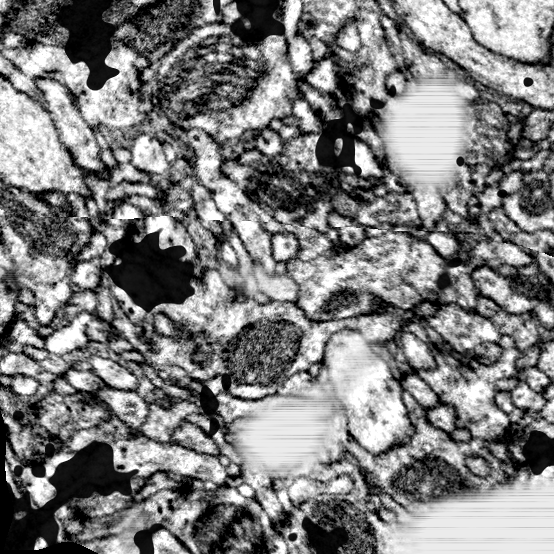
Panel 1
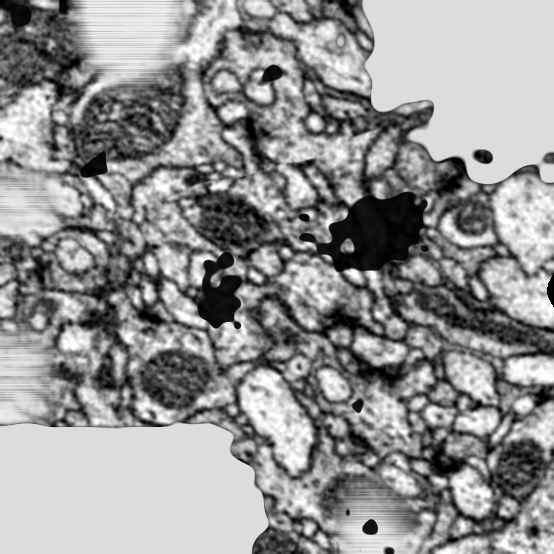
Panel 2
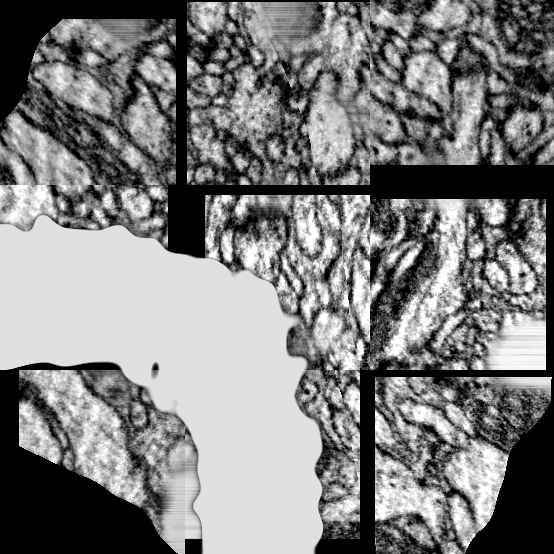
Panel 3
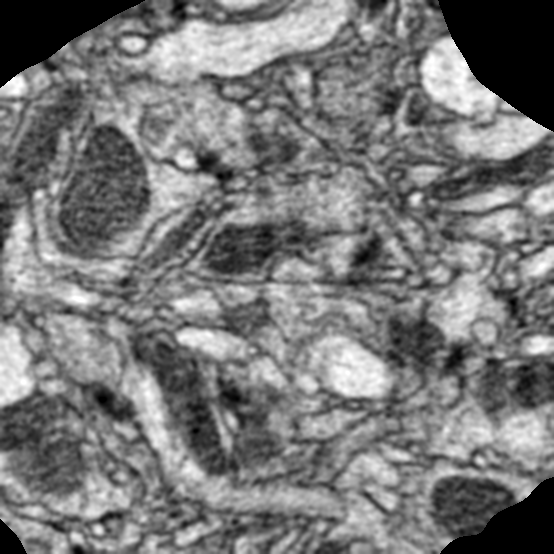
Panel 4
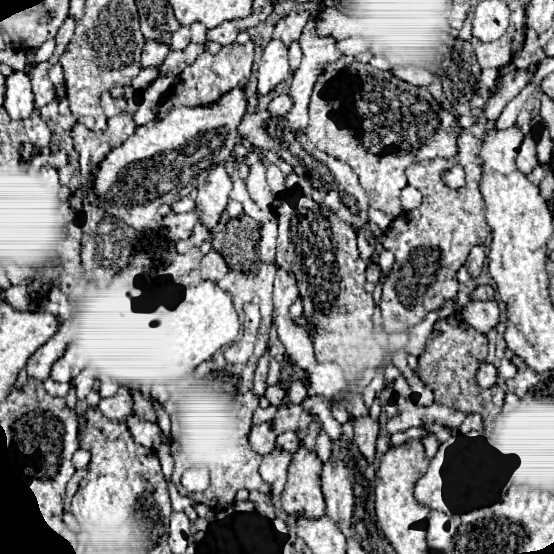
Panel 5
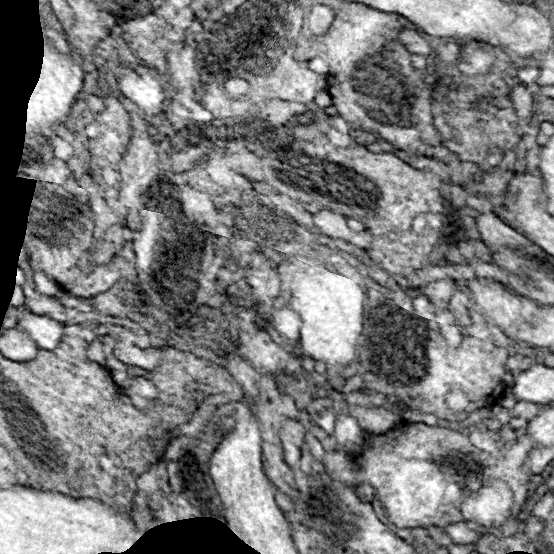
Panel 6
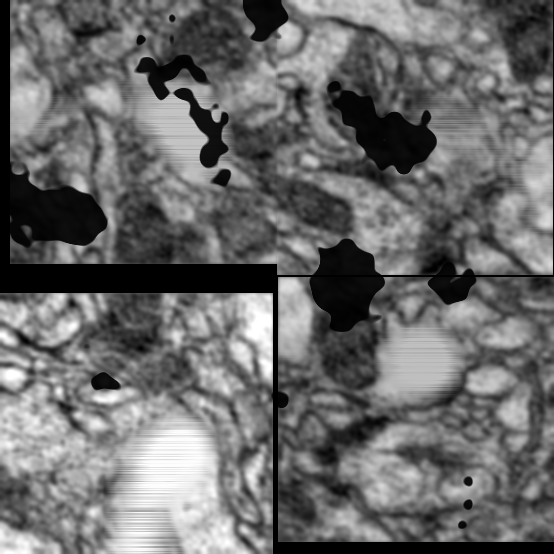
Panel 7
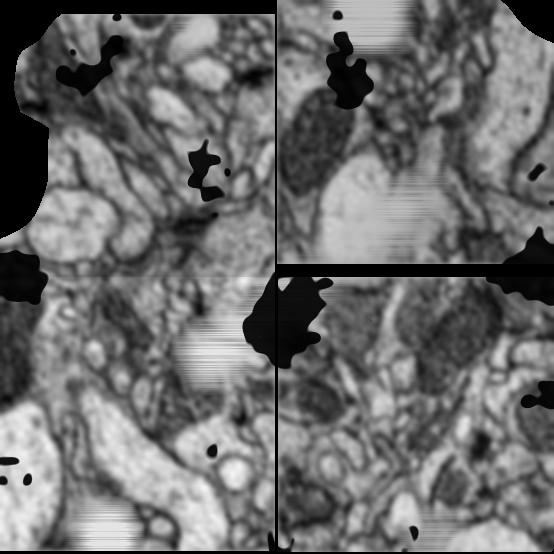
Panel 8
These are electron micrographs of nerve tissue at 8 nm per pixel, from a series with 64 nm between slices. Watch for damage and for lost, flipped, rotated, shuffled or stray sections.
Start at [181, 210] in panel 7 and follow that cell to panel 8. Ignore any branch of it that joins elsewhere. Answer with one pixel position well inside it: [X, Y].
[404, 372]

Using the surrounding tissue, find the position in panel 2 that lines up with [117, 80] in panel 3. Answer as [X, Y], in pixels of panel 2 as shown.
[500, 397]

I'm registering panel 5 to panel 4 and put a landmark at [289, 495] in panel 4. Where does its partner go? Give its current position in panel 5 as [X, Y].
[56, 273]

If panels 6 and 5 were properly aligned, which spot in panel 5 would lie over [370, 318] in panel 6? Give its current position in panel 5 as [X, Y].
[213, 362]

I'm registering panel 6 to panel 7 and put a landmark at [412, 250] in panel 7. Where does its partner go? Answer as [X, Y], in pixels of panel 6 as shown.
[436, 226]

